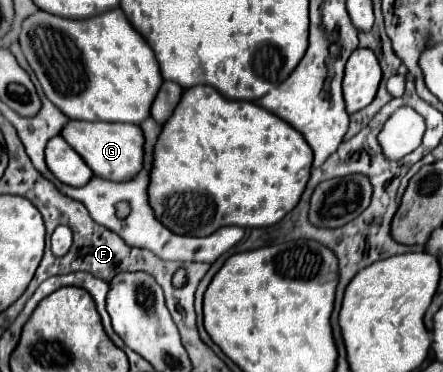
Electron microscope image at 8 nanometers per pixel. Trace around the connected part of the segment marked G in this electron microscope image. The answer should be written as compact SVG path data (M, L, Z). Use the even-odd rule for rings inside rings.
M73 121L65 123L61 129L61 137L83 157L83 161L91 167L91 171L109 181L127 181L143 167L143 133L139 125L133 123L87 123Z

